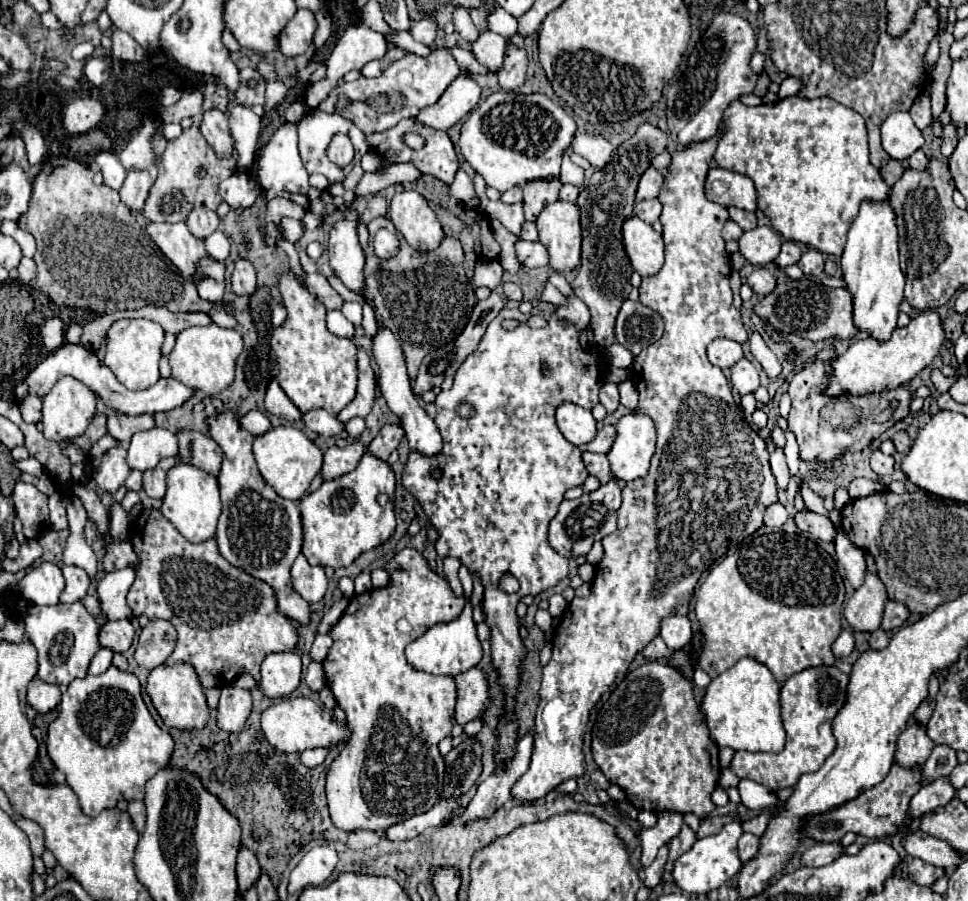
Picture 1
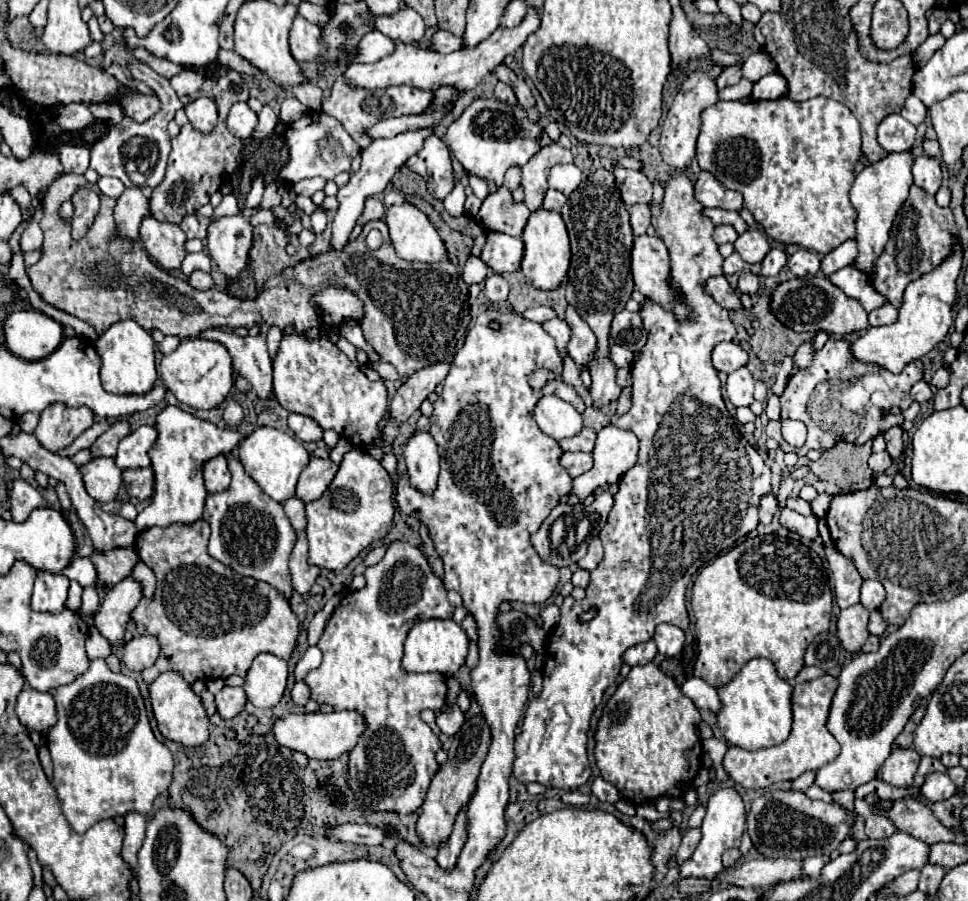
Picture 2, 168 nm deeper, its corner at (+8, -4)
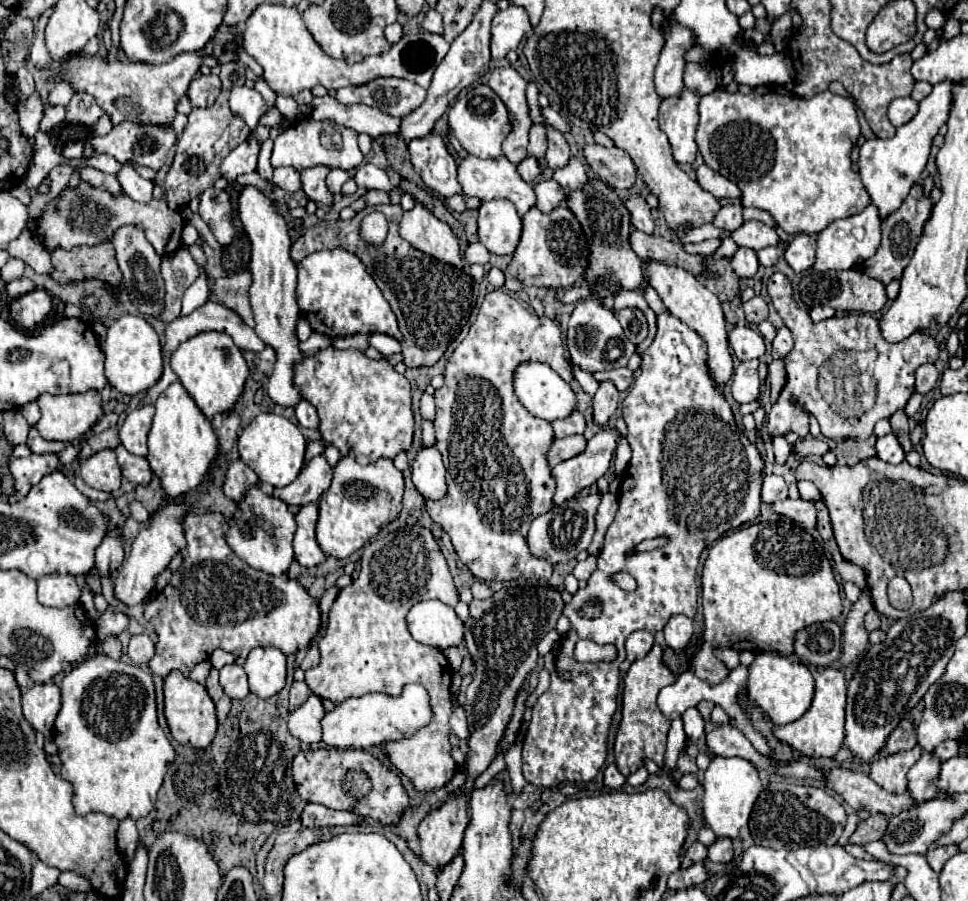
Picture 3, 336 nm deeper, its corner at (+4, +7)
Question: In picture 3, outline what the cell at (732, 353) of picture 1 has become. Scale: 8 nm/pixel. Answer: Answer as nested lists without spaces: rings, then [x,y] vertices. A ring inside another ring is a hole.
[[[749,325],[745,327],[735,327],[729,333],[729,345],[739,361],[749,361],[749,359],[759,359],[765,355],[765,341],[759,331],[751,329]]]

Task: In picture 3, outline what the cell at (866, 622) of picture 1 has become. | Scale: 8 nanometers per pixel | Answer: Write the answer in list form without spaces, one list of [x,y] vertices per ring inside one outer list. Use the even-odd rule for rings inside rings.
[[[863,591],[861,599],[853,605],[853,611],[847,615],[847,621],[843,627],[843,653],[839,657],[841,665],[853,663],[867,647],[867,631],[863,627],[863,617],[871,607],[873,607],[871,597],[867,591]]]

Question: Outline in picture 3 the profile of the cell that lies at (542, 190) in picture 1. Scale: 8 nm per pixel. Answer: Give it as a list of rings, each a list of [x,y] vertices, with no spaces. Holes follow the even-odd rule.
[[[533,125],[529,131],[529,145],[527,153],[537,157],[541,161],[541,167],[545,167],[545,151],[547,151],[547,137],[545,137],[545,125]]]

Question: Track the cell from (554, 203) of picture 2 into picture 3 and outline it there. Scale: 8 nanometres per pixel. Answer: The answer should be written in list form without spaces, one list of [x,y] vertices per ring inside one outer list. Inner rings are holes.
[[[543,179],[543,181],[537,181],[533,185],[533,191],[535,191],[535,207],[543,213],[549,213],[553,211],[555,207],[563,205],[565,199],[567,199],[567,193],[565,189],[555,181],[555,179]]]

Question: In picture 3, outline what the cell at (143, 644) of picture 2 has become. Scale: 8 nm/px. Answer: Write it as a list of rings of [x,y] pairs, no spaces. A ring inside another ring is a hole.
[[[141,633],[141,635],[133,635],[131,641],[129,641],[129,647],[127,647],[127,655],[131,657],[131,661],[135,665],[147,665],[151,661],[155,653],[155,645],[153,641],[149,639],[147,633]]]

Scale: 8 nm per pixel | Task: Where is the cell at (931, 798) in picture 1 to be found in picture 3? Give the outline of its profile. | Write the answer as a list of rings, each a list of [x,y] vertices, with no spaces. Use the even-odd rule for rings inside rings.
[[[871,815],[857,825],[855,833],[849,837],[849,843],[865,847],[867,843],[881,839],[885,835],[885,829],[887,829],[887,819],[883,815]]]

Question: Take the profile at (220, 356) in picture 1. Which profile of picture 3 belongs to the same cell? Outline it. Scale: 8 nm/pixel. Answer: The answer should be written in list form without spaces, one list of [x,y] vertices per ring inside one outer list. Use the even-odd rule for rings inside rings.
[[[205,331],[181,343],[171,355],[171,369],[177,373],[191,399],[197,403],[197,407],[209,421],[217,413],[229,411],[239,401],[249,375],[249,367],[241,349],[233,343],[233,339],[227,333],[219,331]]]

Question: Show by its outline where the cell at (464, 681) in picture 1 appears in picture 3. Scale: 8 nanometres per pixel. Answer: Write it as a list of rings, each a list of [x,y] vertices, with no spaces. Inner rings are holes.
[[[457,707],[457,709],[453,711],[453,715],[451,715],[451,731],[453,731],[459,739],[463,739],[463,741],[467,741],[467,737],[469,737],[467,717],[465,717],[465,711],[463,711],[461,707]]]

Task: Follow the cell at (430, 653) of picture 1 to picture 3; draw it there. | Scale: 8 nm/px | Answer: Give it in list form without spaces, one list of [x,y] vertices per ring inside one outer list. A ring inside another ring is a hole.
[[[419,601],[407,613],[407,627],[415,641],[447,649],[459,645],[465,633],[465,625],[455,611],[441,601]]]

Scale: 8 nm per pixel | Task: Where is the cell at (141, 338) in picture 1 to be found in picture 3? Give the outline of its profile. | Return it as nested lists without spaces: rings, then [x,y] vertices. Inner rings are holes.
[[[139,315],[119,317],[107,331],[105,341],[105,377],[121,395],[137,395],[153,387],[163,373],[161,341],[155,329]]]

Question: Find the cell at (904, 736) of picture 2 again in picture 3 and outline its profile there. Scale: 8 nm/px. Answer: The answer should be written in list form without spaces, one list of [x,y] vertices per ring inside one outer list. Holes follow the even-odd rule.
[[[897,725],[897,729],[893,729],[893,733],[889,735],[889,741],[885,741],[885,749],[881,749],[879,755],[893,755],[899,751],[909,751],[915,745],[917,745],[915,729],[905,731],[901,725]]]

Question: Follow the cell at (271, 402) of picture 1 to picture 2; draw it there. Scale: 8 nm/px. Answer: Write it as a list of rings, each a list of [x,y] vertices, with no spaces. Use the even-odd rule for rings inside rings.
[[[261,324],[259,336],[241,338],[235,332],[211,328],[201,332],[201,338],[209,338],[215,342],[225,344],[229,354],[233,356],[233,370],[235,374],[243,376],[253,384],[253,390],[261,400],[273,398],[273,376],[271,376],[271,356],[265,344],[267,326]]]

